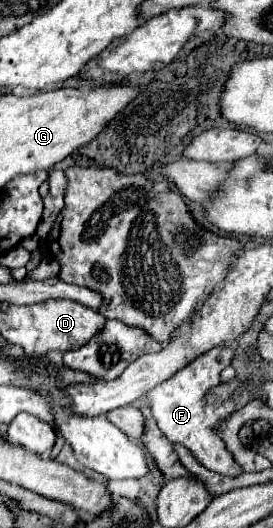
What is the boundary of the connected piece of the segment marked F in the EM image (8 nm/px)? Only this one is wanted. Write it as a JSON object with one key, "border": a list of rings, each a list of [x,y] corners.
{"border":[[[213,347],[211,351],[203,353],[195,361],[191,361],[187,367],[183,367],[179,373],[175,373],[165,383],[159,383],[151,391],[147,391],[147,395],[145,395],[147,407],[151,411],[151,417],[157,421],[159,429],[163,431],[163,435],[169,441],[173,441],[173,443],[185,445],[207,469],[213,469],[213,471],[223,473],[223,475],[239,475],[241,469],[233,461],[233,457],[225,449],[225,443],[215,435],[213,429],[215,429],[215,425],[221,419],[225,419],[233,411],[241,409],[247,401],[251,401],[253,395],[243,391],[237,397],[231,397],[231,399],[225,399],[225,401],[213,403],[213,405],[203,403],[203,397],[205,397],[205,393],[211,387],[221,383],[219,373],[221,373],[221,369],[225,369],[231,363],[231,357],[233,357],[231,349],[227,349],[227,347]]]}

